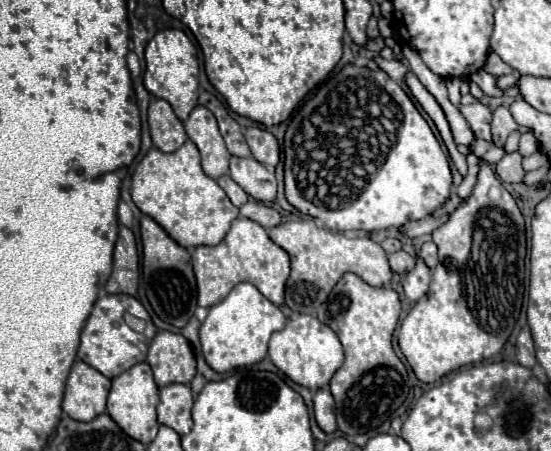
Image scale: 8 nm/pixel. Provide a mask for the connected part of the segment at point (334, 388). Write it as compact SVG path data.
M345 273L329 293L327 301L321 303L317 309L319 321L323 321L327 327L331 327L337 333L345 351L345 361L329 383L329 391L335 397L337 405L337 425L345 435L363 435L375 431L383 421L391 417L391 413L405 401L409 393L407 369L399 361L391 345L399 313L401 313L401 301L391 287L371 287L353 273Z

